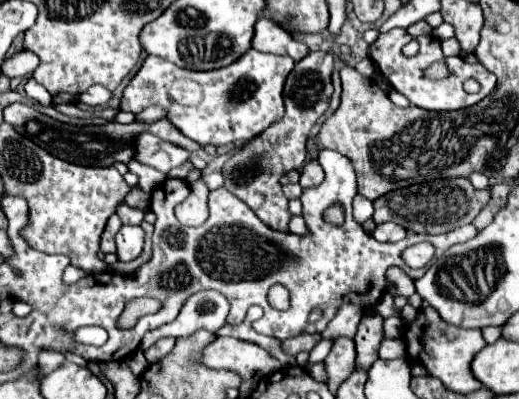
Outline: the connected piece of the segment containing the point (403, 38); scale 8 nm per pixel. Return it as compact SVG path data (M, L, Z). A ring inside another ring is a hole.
M391 29L387 33L381 33L369 47L369 59L377 65L377 69L383 73L383 77L391 83L393 89L397 89L399 93L403 93L413 105L427 109L427 111L455 111L455 109L465 109L475 105L477 101L481 101L483 97L487 97L493 89L495 89L495 75L491 71L487 71L483 65L469 65L465 63L461 57L445 57L441 51L441 43L439 39L431 37L431 35L419 35L419 55L407 59L401 55L401 47L407 45L413 37L405 31L405 29ZM435 61L445 61L449 67L449 77L445 79L427 79L425 77L425 69L429 69ZM473 77L479 85L481 91L479 93L467 93L463 89L463 83Z

